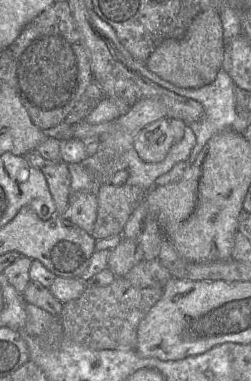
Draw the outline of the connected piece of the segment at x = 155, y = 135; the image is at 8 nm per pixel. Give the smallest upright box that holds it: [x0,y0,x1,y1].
[134,118,173,163]

